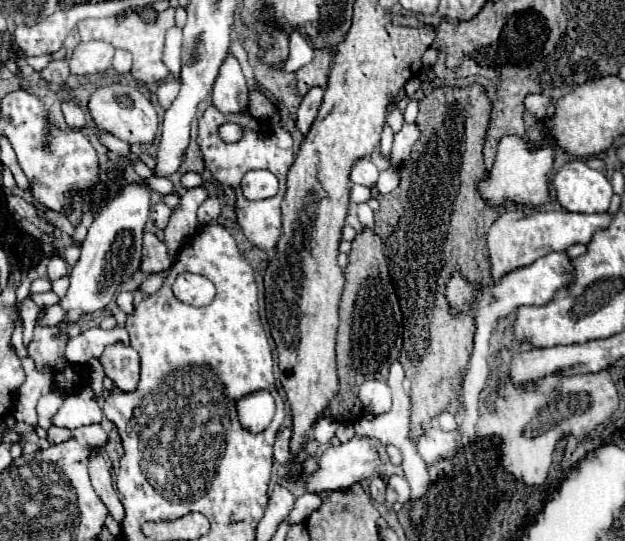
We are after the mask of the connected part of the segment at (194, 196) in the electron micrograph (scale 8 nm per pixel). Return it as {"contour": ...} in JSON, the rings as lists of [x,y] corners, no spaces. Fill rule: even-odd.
{"contour":[[[205,187],[189,189],[181,197],[181,205],[177,209],[173,209],[169,225],[165,227],[165,243],[167,243],[171,255],[175,255],[179,251],[179,247],[185,243],[185,237],[191,235],[193,229],[197,227],[196,213],[207,197]]]}

